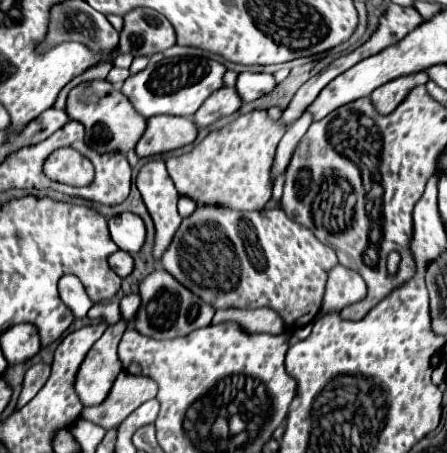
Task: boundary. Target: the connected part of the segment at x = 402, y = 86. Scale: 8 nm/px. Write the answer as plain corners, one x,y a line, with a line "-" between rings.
424,72
416,76
402,76
402,78
392,80
390,84
376,88
376,92
370,94
370,100
378,114
390,114
396,108
396,104
402,104
408,92
412,92
416,86
426,84
426,82
428,82
428,74

